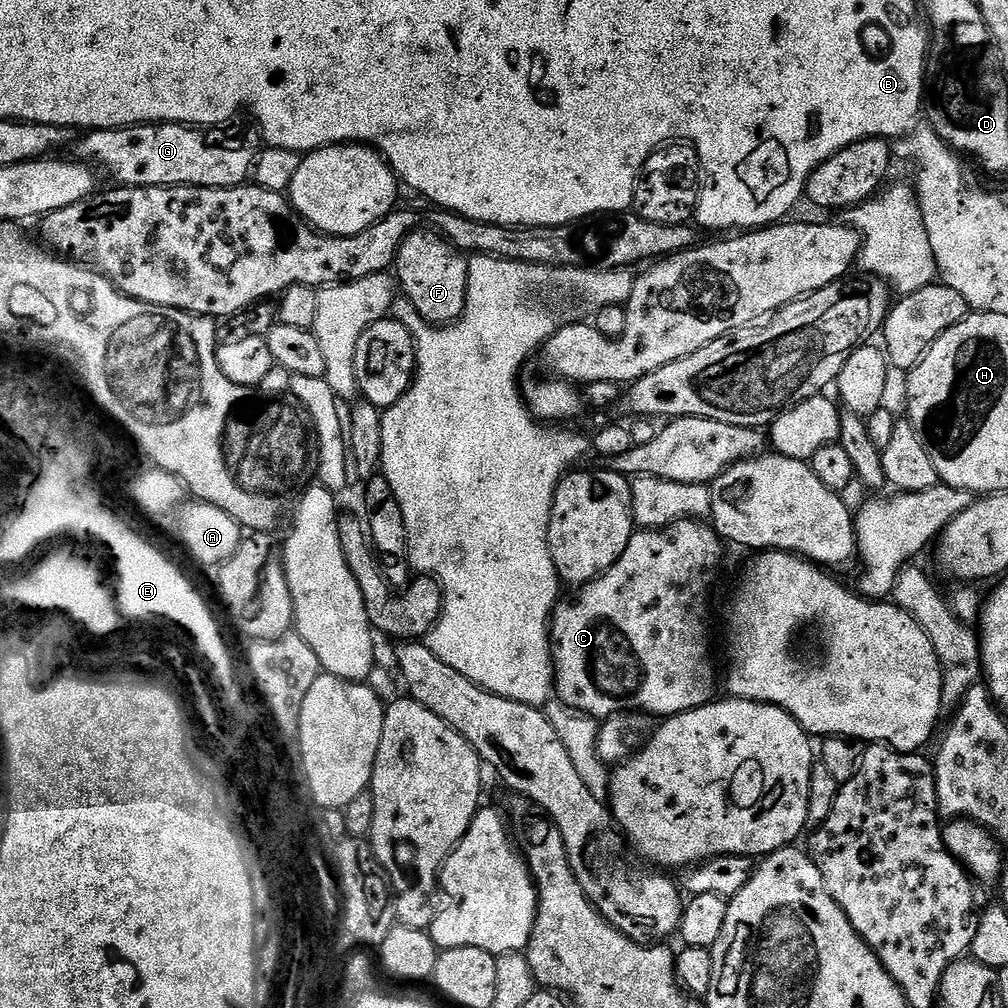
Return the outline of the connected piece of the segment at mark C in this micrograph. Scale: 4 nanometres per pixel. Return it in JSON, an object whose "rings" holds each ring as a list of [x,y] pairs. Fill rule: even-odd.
{"rings":[[[696,518],[677,520],[668,528],[633,531],[626,550],[620,555],[618,562],[614,562],[614,566],[607,568],[597,580],[583,585],[573,600],[561,599],[552,609],[550,621],[552,670],[554,692],[559,700],[568,704],[575,712],[595,718],[619,716],[622,712],[643,712],[644,715],[653,718],[667,718],[712,703],[717,692],[716,664],[712,661],[712,636],[708,633],[708,591],[715,586],[716,579],[720,576],[720,567],[724,564],[724,548],[726,549],[725,541],[721,540],[715,528]]]}

